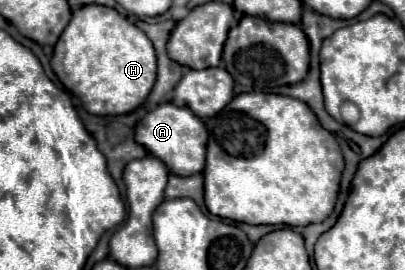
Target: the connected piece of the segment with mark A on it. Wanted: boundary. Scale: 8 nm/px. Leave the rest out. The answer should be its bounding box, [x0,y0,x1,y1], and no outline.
[136,102,208,176]

